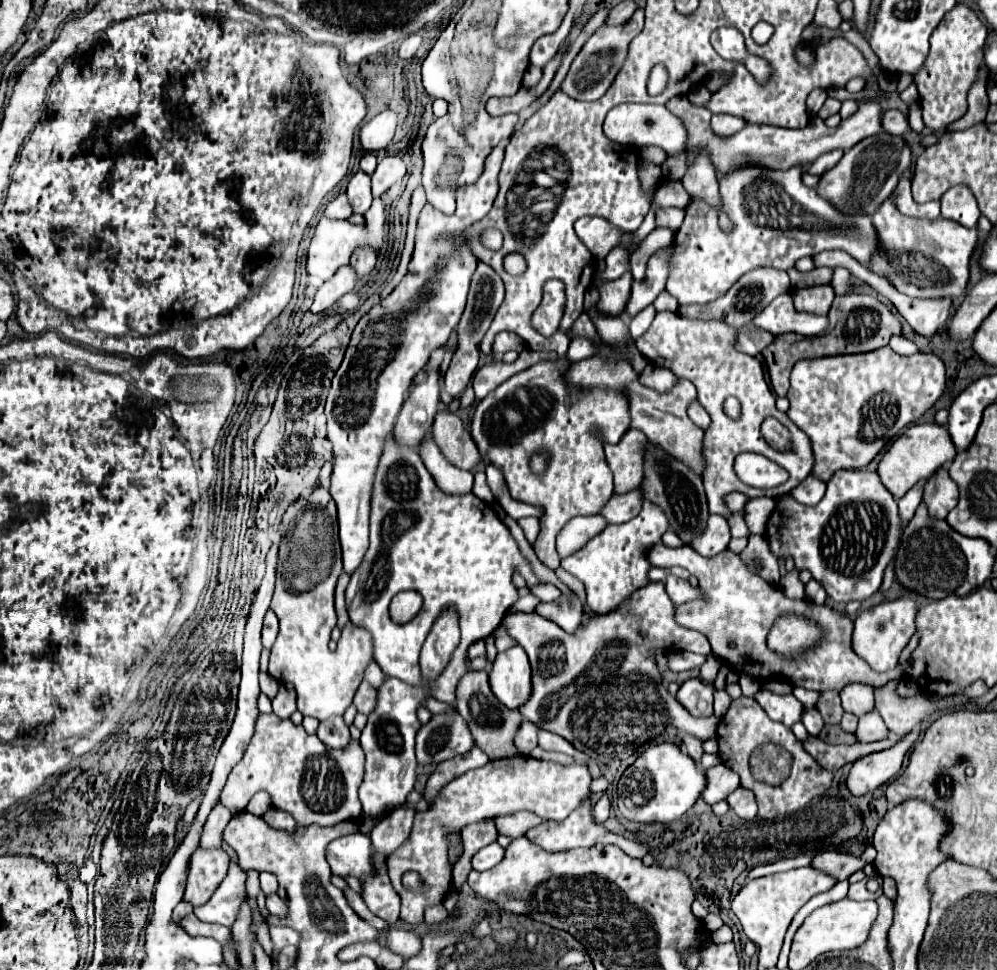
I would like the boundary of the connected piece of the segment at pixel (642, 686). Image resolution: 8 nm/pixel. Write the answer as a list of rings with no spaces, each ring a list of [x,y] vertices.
[[[661,582],[635,590],[611,614],[591,616],[575,634],[567,634],[535,612],[507,614],[503,624],[527,652],[533,672],[533,694],[519,708],[521,716],[541,730],[563,736],[579,752],[597,758],[601,764],[629,758],[641,744],[665,734],[667,728],[689,726],[689,732],[701,740],[715,736],[719,718],[713,714],[707,718],[689,716],[663,686],[663,676],[651,662],[651,650],[661,648],[667,652],[689,650],[703,656],[711,652],[703,634],[679,626],[673,616],[675,606]]]

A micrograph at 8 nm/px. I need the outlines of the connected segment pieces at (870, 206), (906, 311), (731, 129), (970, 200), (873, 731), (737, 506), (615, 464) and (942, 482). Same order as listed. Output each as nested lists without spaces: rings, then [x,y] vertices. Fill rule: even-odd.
[[[887,132],[869,136],[861,140],[857,146],[845,152],[841,162],[827,170],[817,184],[817,192],[821,198],[831,200],[835,208],[839,208],[843,214],[875,214],[875,210],[885,202],[899,180],[899,174],[903,174],[911,164],[911,150],[905,144],[901,136],[891,136]]]
[[[871,274],[861,276],[863,282],[867,282],[871,288],[875,288],[881,296],[885,296],[897,312],[911,324],[911,328],[925,336],[931,338],[935,336],[941,328],[945,328],[949,316],[951,316],[951,298],[909,298],[901,292],[897,292],[887,280]]]
[[[713,114],[711,126],[713,126],[713,132],[717,136],[729,138],[731,134],[739,132],[745,126],[745,120],[737,118],[737,116],[729,116],[729,114]]]
[[[953,186],[941,198],[941,216],[959,222],[965,228],[975,228],[981,216],[977,200],[971,194],[969,186]]]
[[[871,710],[871,714],[863,714],[863,718],[859,718],[859,726],[857,726],[859,742],[875,742],[887,736],[889,736],[889,728],[885,726],[877,710]]]
[[[731,492],[731,494],[725,496],[725,504],[727,504],[727,508],[729,508],[731,512],[743,512],[747,500],[749,500],[749,498],[747,498],[745,494],[741,494],[741,492]]]
[[[631,428],[619,444],[605,442],[605,456],[615,476],[615,494],[625,494],[643,482],[643,442],[645,434]]]
[[[945,468],[937,470],[933,478],[927,482],[923,492],[923,502],[927,504],[929,514],[937,518],[945,518],[949,510],[957,506],[957,500],[959,500],[957,484],[951,480]]]

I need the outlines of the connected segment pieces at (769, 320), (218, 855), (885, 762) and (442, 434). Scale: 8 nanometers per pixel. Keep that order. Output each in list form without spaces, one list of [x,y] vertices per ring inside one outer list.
[[[783,294],[775,298],[755,320],[759,328],[765,328],[773,334],[785,334],[785,332],[797,332],[803,336],[815,336],[825,330],[827,316],[797,312],[793,306],[791,294]]]
[[[201,848],[193,852],[189,858],[189,870],[187,870],[187,888],[183,900],[191,902],[193,906],[205,904],[219,882],[227,876],[229,868],[229,856],[221,848]]]
[[[913,730],[907,736],[903,736],[893,748],[859,758],[853,764],[847,778],[847,788],[851,790],[851,794],[863,796],[867,792],[877,790],[891,778],[895,778],[897,772],[901,770],[905,752],[911,748],[911,744],[915,744],[917,738],[919,738],[919,732]]]
[[[437,413],[431,432],[449,464],[461,470],[471,470],[477,460],[481,460],[471,434],[463,428],[463,422],[457,414]]]

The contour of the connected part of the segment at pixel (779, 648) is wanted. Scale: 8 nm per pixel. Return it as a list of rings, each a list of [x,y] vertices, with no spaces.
[[[787,614],[775,622],[769,634],[769,648],[779,654],[791,656],[795,652],[805,652],[809,646],[817,644],[819,638],[821,630],[815,622]]]

